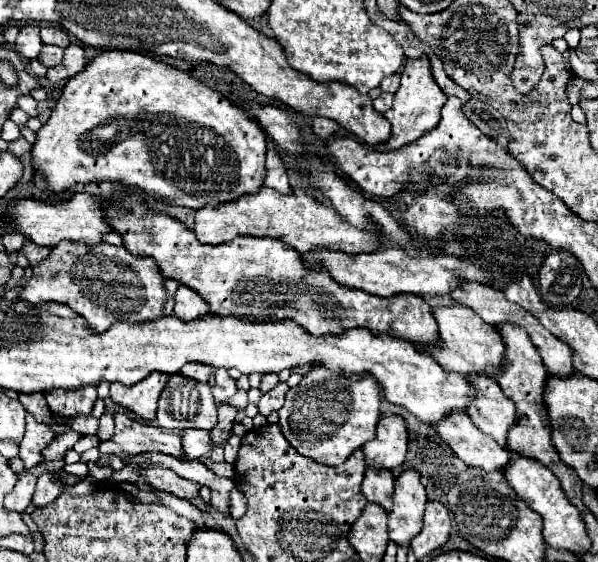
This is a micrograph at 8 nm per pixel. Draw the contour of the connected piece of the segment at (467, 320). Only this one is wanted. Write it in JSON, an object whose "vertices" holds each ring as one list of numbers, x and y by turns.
{"vertices":[[448,306,448,308,436,308,432,310,434,318,438,322,438,332,442,346,440,348,420,348,418,350,428,350,440,366,448,372,458,372,464,376,470,374,486,374,486,368,498,370,504,362,504,342,500,338,500,332,494,326,488,326,472,308,464,306]]}

